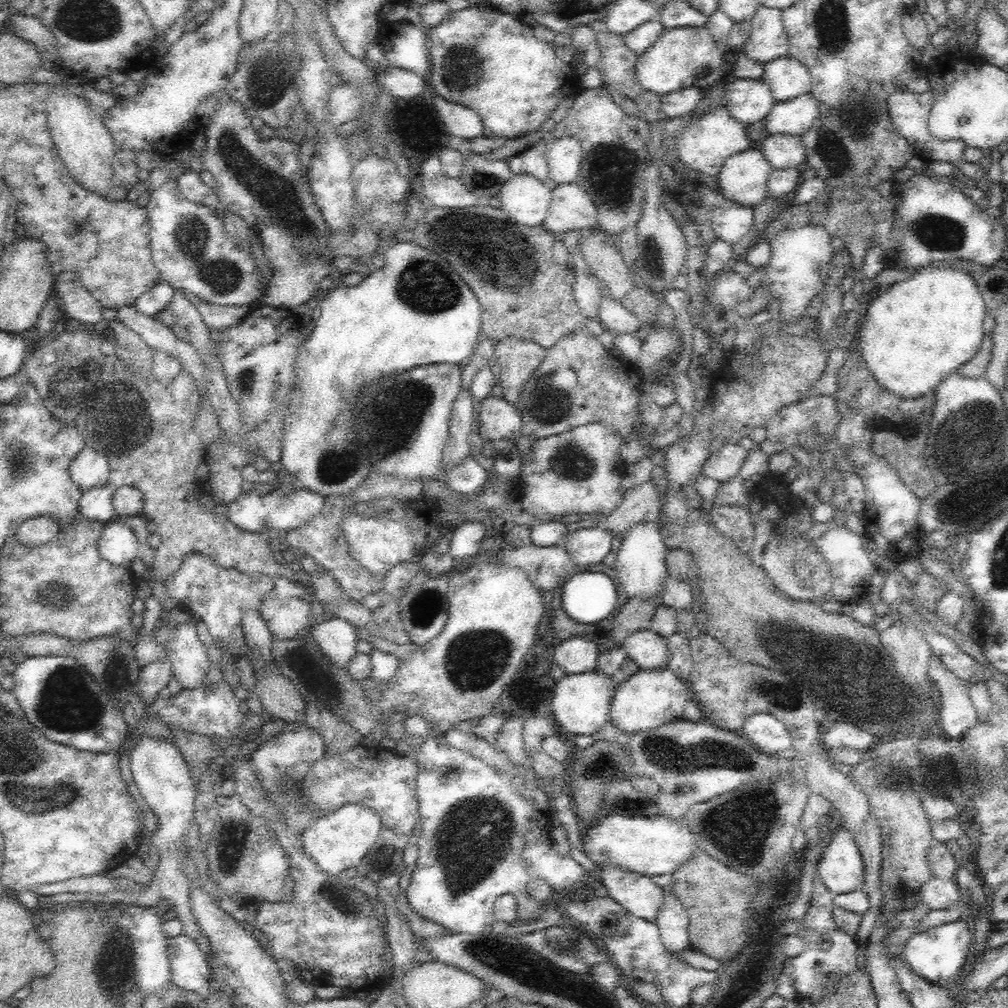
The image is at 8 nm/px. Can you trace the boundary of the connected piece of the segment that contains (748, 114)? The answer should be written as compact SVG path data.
M738 79L726 83L723 92L724 108L739 123L754 124L764 120L775 103L767 84L762 79Z

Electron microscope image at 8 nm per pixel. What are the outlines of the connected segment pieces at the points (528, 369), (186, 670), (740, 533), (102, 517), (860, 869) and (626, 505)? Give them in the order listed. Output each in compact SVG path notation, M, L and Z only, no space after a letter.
M509 338L496 341L493 356L500 367L498 384L503 388L506 402L518 409L523 386L544 360L546 353L546 349L532 340Z
M178 623L167 639L166 649L173 678L183 689L204 686L211 663L206 647L198 639L195 623Z
M714 504L711 508L710 521L722 534L734 540L734 543L747 555L751 556L754 542L754 526L752 526L752 514L745 508L734 506L722 506Z
M110 485L83 491L79 500L79 511L83 518L103 524L116 519L113 492L114 488Z
M837 826L834 827L833 834L822 843L823 854L816 864L817 874L820 875L823 884L834 897L858 891L865 884L864 861L854 835L848 829Z
M651 480L630 489L622 496L622 502L606 516L606 532L622 540L630 528L642 522L657 522L662 501L658 489Z

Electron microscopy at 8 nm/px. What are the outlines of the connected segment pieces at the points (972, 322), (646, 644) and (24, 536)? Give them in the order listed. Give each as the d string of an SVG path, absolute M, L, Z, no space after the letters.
M934 264L928 268L921 268L920 270L916 270L914 275L907 280L899 281L893 286L883 288L880 296L876 297L870 303L864 322L862 322L860 330L857 331L858 351L862 353L866 366L868 367L870 374L874 377L874 380L876 380L876 382L878 382L878 384L884 387L888 392L891 392L892 395L898 396L902 399L921 398L922 396L925 396L927 392L934 392L942 380L946 380L948 376L952 376L952 374L957 372L958 368L960 368L962 364L966 364L966 362L968 362L968 360L978 352L978 349L985 339L983 324L985 312L989 305L989 303L983 301L982 294L980 294L980 292L978 292L978 288L976 288L976 282L972 280L968 274L964 274L964 272L960 271L954 271L954 269L950 269L939 264Z
M640 630L631 634L620 645L627 657L631 658L639 670L660 670L667 668L670 660L670 649L667 638L648 630Z
M37 516L22 522L16 528L15 535L22 544L38 546L37 544L42 544L56 538L63 528L60 525L60 521L54 517Z

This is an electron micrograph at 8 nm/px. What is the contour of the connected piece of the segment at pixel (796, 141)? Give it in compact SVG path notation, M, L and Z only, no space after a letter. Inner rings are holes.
M767 135L760 150L768 164L776 170L798 168L807 158L800 136Z

